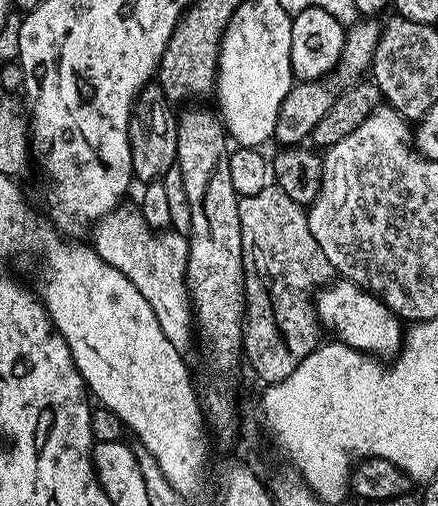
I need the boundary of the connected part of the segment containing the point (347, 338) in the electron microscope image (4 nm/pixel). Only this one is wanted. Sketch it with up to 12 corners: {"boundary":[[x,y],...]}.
{"boundary":[[356,283],[315,296],[317,320],[369,357],[395,356],[400,316]]}

